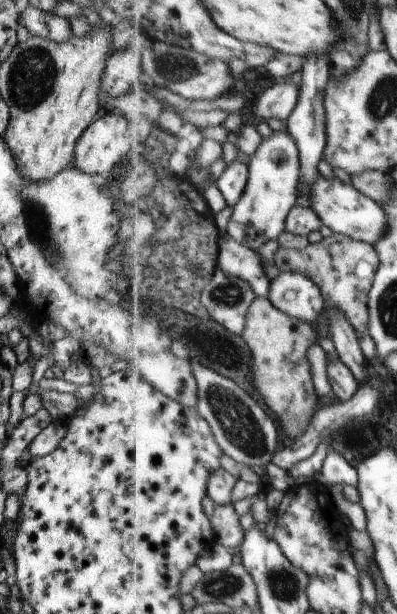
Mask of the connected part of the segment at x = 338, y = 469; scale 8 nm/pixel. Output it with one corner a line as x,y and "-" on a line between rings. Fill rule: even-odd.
329,448
324,458
319,476
315,476
313,481
325,486
341,484
342,486
354,486
359,484
359,475
356,466
351,466
337,450

